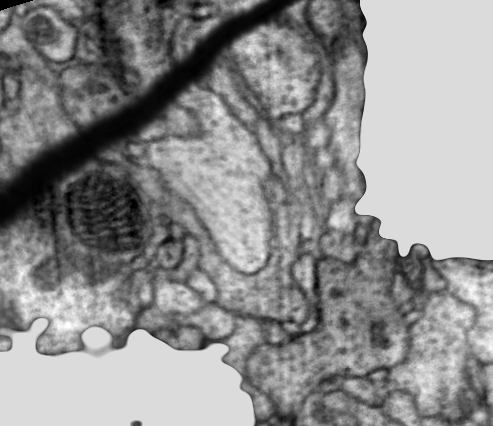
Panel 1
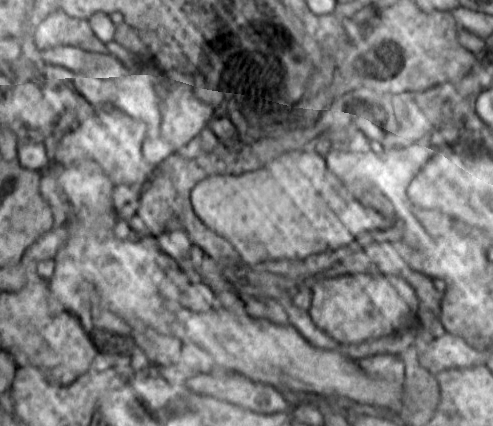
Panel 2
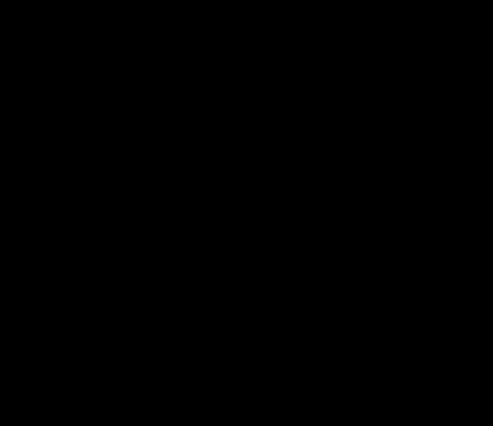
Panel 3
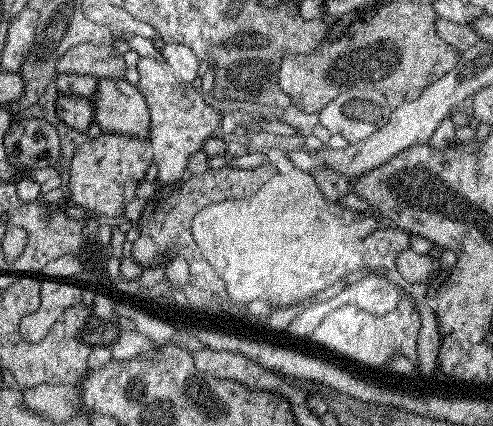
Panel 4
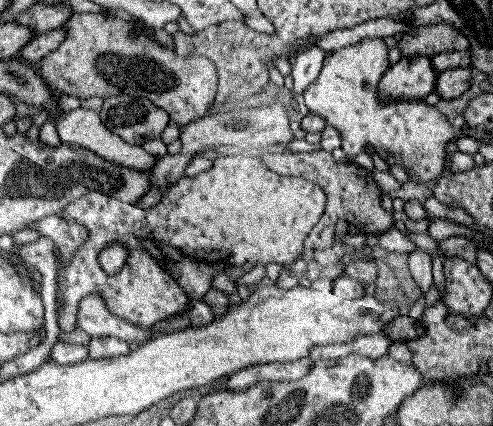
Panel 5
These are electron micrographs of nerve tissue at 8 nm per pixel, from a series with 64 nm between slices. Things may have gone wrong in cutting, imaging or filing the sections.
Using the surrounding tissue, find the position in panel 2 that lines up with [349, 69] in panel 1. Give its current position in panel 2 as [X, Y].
[329, 371]

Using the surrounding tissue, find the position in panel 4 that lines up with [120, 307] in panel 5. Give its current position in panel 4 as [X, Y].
[367, 355]

